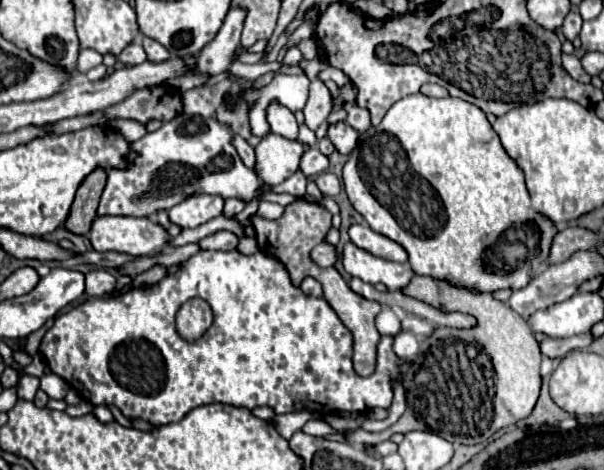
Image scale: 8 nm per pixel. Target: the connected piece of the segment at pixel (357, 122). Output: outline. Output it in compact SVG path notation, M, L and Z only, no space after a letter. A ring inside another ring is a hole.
M353 105L349 111L347 111L347 119L345 119L353 129L357 129L359 133L365 133L371 123L369 123L369 113L367 109L359 109L357 105Z

